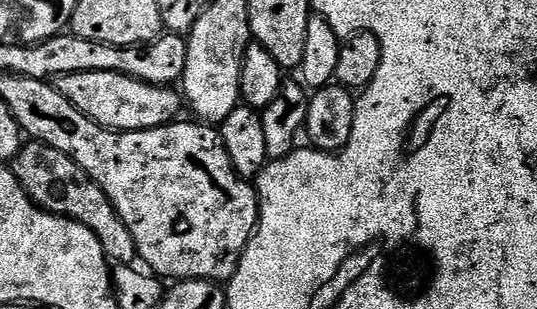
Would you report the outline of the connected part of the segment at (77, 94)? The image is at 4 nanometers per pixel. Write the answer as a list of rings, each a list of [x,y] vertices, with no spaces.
[[[81,72],[80,74],[65,74],[58,79],[57,89],[69,104],[73,104],[85,116],[89,116],[106,130],[152,130],[155,126],[166,126],[176,117],[181,106],[181,94],[178,89],[170,86],[150,86],[136,78],[130,78],[117,72]]]

